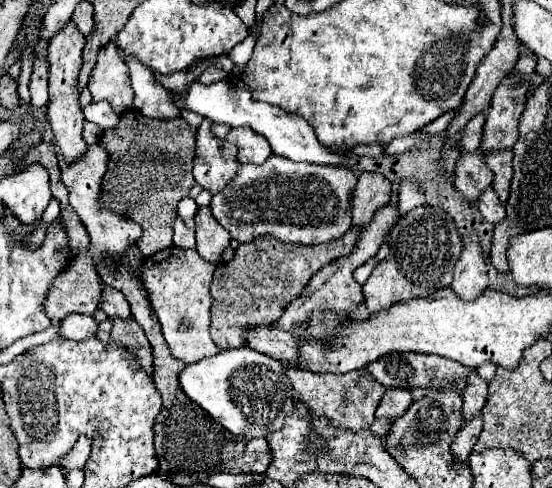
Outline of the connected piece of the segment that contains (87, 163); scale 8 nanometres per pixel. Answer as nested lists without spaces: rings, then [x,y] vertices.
[[[92,144],[92,146],[88,146],[82,160],[62,166],[62,182],[68,190],[70,206],[76,210],[76,214],[84,222],[84,226],[90,234],[90,246],[86,252],[82,252],[78,258],[74,258],[74,262],[68,270],[64,270],[54,280],[50,294],[46,298],[46,304],[44,304],[46,314],[50,316],[52,322],[64,320],[64,316],[68,316],[68,312],[94,316],[94,312],[100,310],[100,298],[104,292],[104,284],[98,274],[98,268],[106,266],[110,272],[116,272],[118,264],[124,262],[124,254],[130,248],[130,244],[136,244],[142,235],[140,226],[130,226],[130,224],[134,224],[132,220],[128,220],[120,214],[114,214],[98,204],[100,180],[106,172],[106,162],[108,162],[108,152],[104,148],[100,148],[98,144]]]

